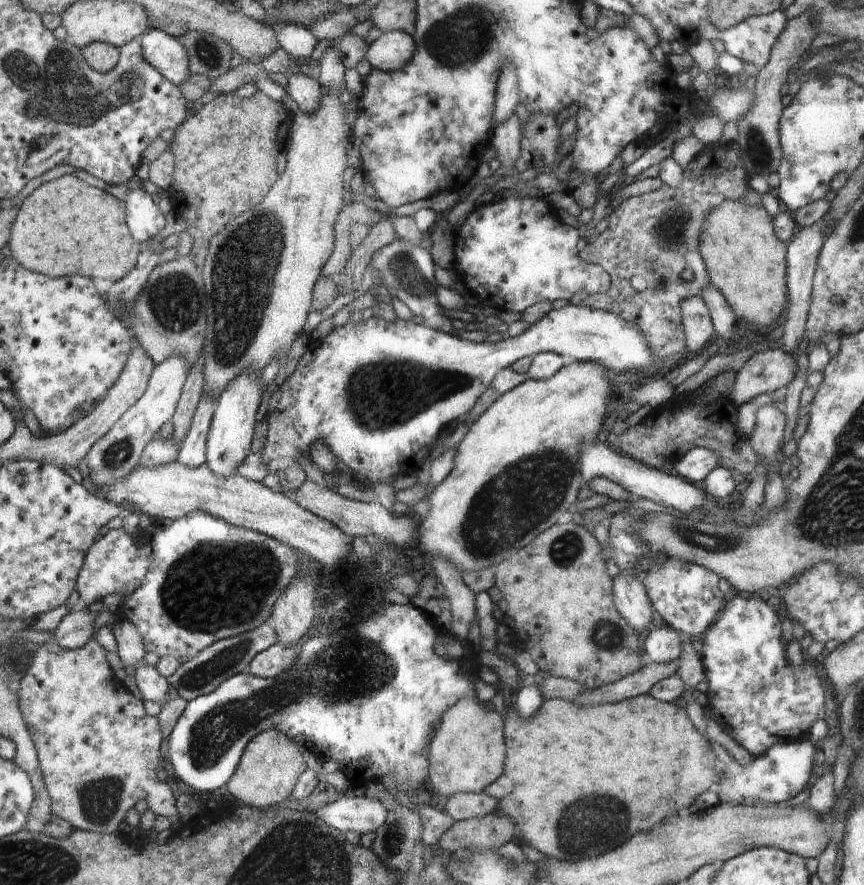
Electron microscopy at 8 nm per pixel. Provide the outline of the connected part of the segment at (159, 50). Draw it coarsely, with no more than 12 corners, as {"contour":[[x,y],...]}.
{"contour":[[152,28],[140,38],[148,62],[181,87],[192,74],[177,37]]}

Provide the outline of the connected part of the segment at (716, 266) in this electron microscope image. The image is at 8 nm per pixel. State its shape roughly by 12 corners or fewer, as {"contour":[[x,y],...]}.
{"contour":[[725,200],[699,239],[738,319],[769,325],[787,246],[763,206]]}

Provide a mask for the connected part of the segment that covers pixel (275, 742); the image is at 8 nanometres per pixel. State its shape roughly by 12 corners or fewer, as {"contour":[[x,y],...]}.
{"contour":[[265,730],[227,789],[248,806],[290,796],[312,762],[294,739]]}

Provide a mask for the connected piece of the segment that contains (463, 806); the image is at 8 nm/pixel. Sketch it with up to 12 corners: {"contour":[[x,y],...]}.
{"contour":[[456,793],[444,811],[455,821],[494,813],[499,800],[486,793]]}

